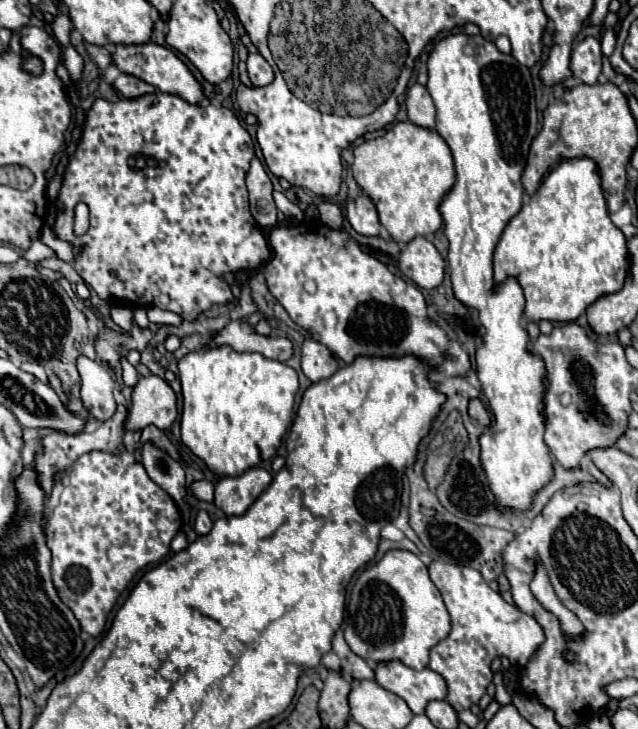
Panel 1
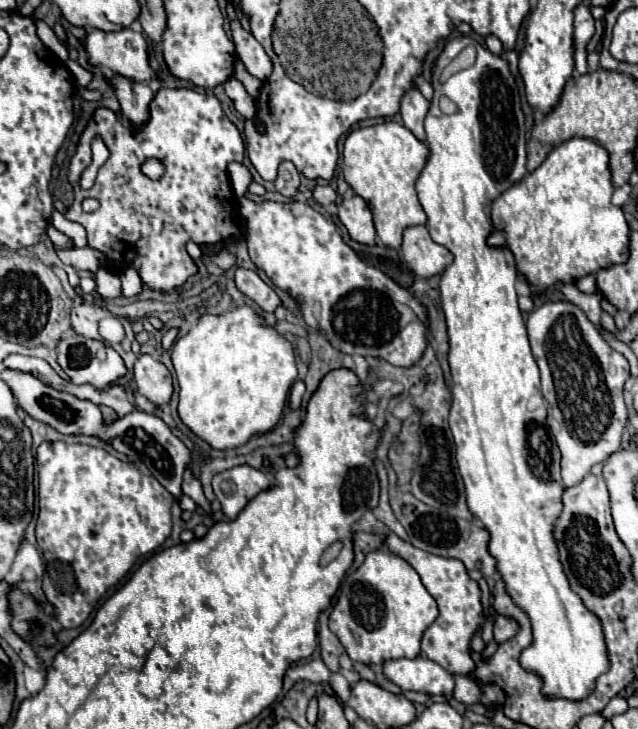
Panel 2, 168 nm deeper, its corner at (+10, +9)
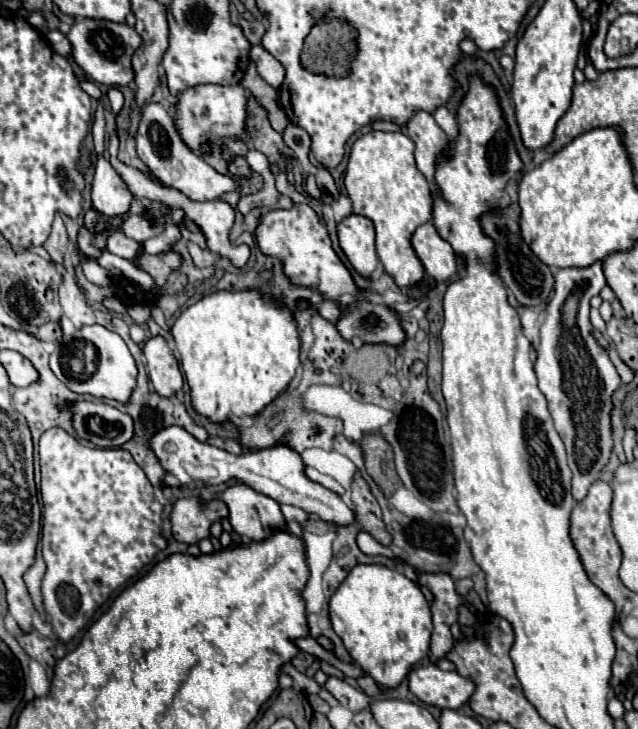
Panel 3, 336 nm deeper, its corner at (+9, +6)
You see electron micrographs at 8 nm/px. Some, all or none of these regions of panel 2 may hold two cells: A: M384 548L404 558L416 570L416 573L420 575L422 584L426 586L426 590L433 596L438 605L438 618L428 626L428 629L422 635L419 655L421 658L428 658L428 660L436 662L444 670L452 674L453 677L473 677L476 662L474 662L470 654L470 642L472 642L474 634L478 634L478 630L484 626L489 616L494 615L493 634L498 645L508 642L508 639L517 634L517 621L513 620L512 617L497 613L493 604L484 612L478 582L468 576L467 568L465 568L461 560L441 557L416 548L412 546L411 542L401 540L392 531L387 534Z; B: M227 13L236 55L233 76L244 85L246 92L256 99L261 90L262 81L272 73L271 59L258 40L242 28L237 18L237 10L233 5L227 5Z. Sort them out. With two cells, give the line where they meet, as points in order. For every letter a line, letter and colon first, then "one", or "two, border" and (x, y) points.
A: one
B: two, border (236, 58), (240, 60), (252, 75), (261, 81)

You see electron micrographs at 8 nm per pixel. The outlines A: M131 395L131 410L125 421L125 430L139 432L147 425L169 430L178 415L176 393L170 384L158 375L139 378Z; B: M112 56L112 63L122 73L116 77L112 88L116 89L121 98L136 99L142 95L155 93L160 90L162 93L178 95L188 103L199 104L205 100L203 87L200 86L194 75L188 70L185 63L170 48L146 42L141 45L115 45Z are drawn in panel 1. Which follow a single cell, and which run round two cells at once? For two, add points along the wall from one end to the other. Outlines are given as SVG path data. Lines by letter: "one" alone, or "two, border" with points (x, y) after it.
A: one
B: two, border (122, 73), (125, 72), (137, 76), (157, 89)

